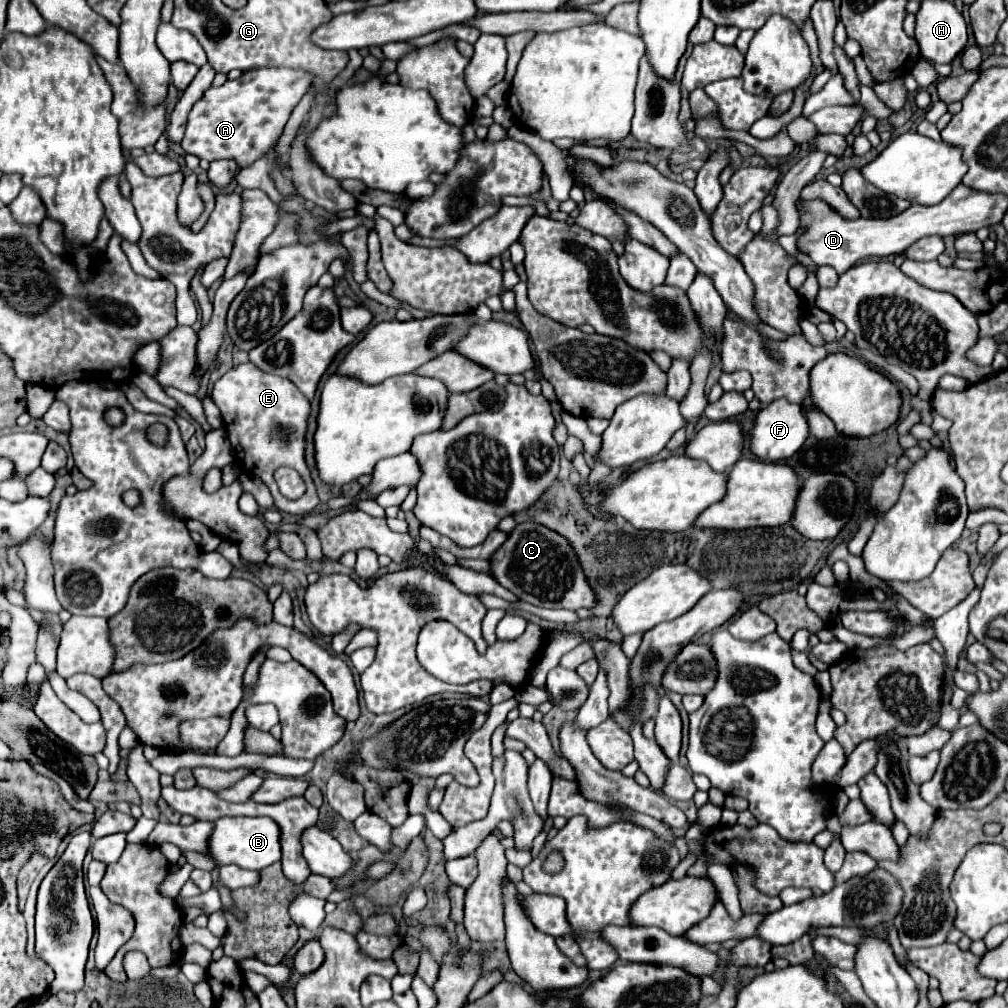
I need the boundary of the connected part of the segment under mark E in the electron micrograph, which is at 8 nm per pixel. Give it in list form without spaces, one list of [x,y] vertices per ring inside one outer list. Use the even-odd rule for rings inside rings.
[[[244,363],[234,369],[230,369],[226,375],[222,375],[214,389],[212,389],[212,401],[218,405],[226,429],[226,437],[236,453],[236,459],[240,461],[240,469],[248,477],[258,477],[272,493],[276,501],[276,509],[288,515],[304,517],[318,505],[316,485],[312,481],[310,469],[304,459],[306,451],[306,427],[310,417],[310,401],[296,389],[294,383],[290,383],[284,377],[270,375],[260,371],[258,367]],[[278,467],[292,467],[296,469],[306,483],[304,497],[290,501],[286,499],[274,481],[274,471]]]

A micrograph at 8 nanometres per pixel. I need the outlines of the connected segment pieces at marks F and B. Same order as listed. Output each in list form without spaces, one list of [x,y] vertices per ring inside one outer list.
[[[778,399],[778,401],[772,401],[768,407],[764,407],[758,413],[756,423],[750,431],[750,435],[752,435],[750,449],[760,461],[780,461],[780,459],[792,457],[804,445],[808,433],[810,433],[810,429],[806,425],[806,415],[804,415],[802,407],[794,405],[786,399]]]
[[[222,817],[214,823],[210,853],[220,865],[236,863],[242,869],[260,871],[280,861],[280,827],[270,817]]]

